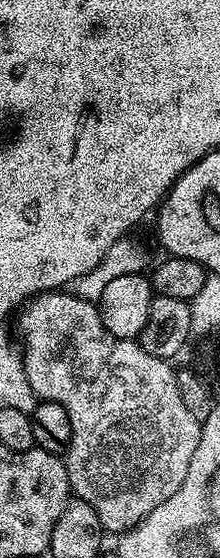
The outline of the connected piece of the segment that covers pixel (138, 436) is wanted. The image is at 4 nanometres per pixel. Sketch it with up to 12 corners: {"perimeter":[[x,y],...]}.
{"perimeter":[[93,301],[20,316],[37,401],[68,487],[105,533],[178,494],[201,421],[173,365]]}

